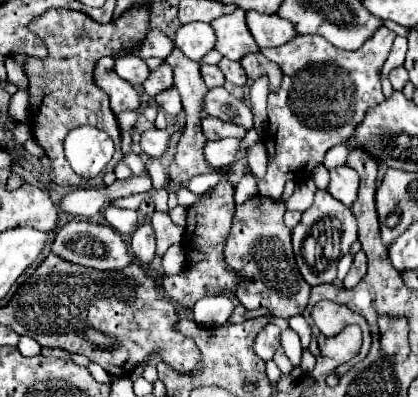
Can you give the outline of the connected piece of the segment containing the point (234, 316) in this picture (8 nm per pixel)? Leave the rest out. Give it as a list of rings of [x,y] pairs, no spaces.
[[[226,290],[223,293],[220,293],[219,295],[224,295],[232,300],[234,303],[234,310],[231,314],[228,322],[230,324],[240,324],[240,322],[246,322],[246,320],[251,318],[257,318],[261,316],[268,316],[273,315],[272,312],[270,312],[268,309],[256,309],[256,310],[246,310],[242,304],[237,300],[236,295],[234,292]]]

